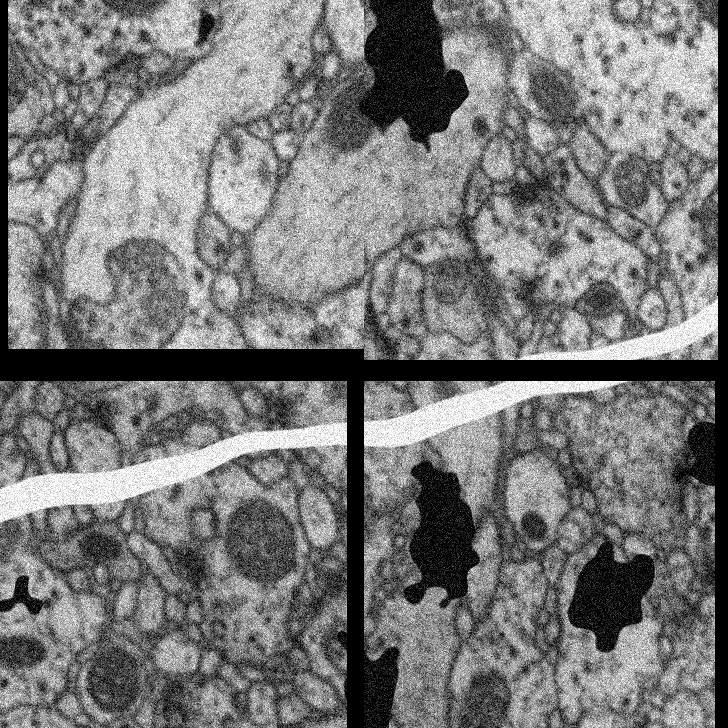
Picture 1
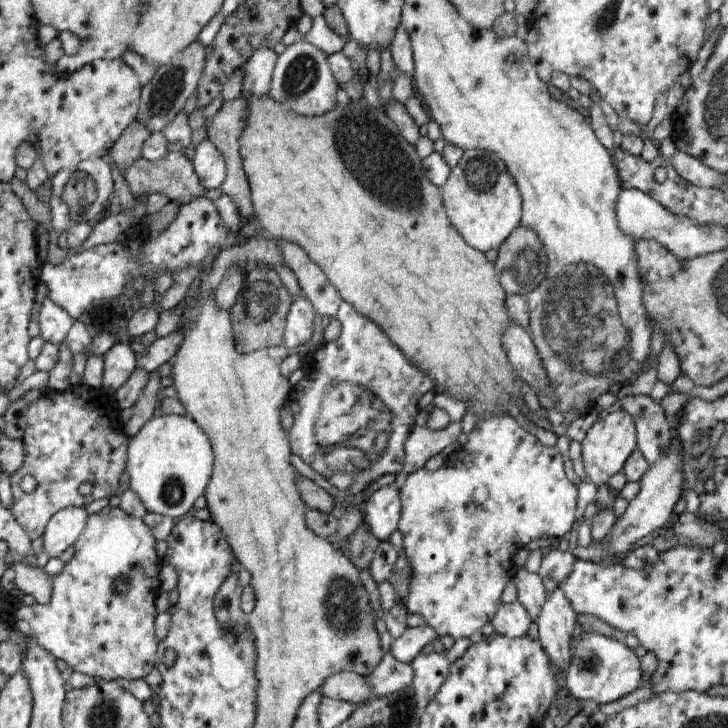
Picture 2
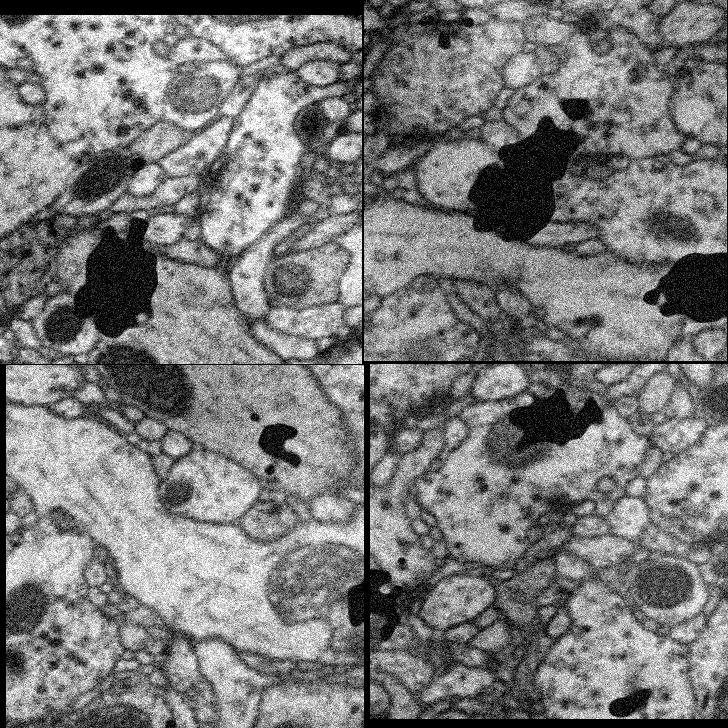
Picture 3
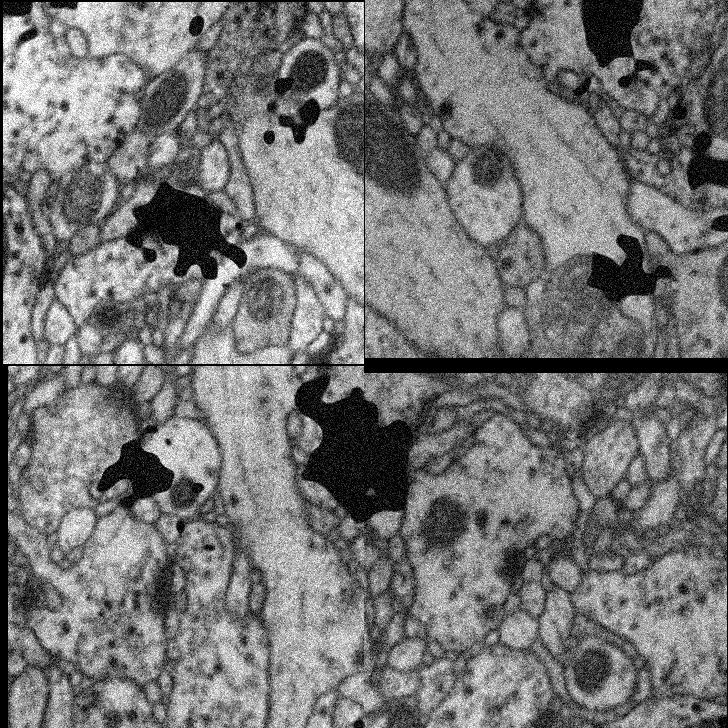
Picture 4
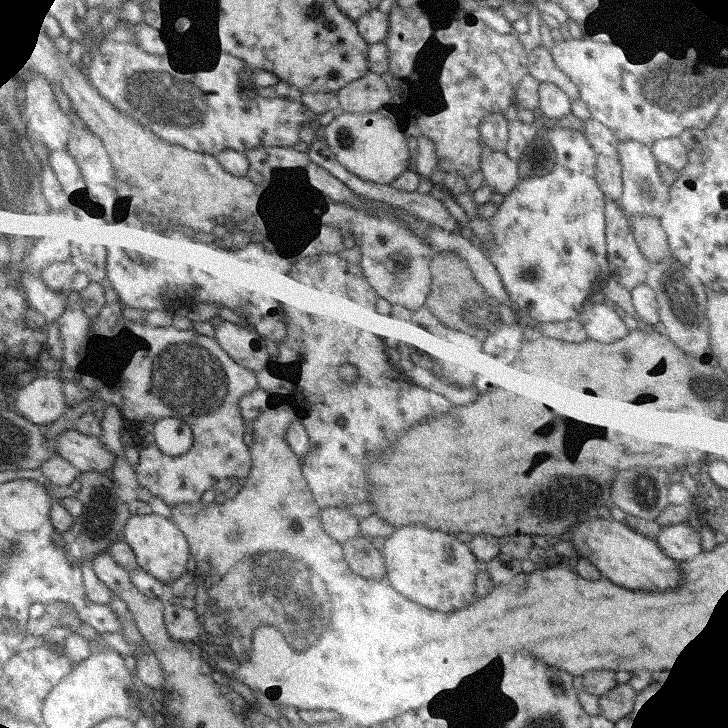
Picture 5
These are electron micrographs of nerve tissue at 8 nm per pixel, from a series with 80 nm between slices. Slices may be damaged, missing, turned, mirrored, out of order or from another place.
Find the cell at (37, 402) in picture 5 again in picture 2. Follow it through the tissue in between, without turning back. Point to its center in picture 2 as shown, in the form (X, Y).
(512, 621)

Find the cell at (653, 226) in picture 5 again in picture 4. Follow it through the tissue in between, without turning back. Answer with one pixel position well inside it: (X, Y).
(134, 155)

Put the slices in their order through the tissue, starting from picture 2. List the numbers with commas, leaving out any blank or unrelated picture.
2, 4, 3, 1, 5

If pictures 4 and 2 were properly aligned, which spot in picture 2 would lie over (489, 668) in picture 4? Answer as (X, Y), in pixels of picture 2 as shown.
(490, 660)

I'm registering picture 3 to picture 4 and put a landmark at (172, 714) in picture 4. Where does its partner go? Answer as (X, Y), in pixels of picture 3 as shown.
(710, 161)

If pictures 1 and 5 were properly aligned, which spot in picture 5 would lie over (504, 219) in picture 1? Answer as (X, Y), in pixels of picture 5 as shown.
(561, 292)

